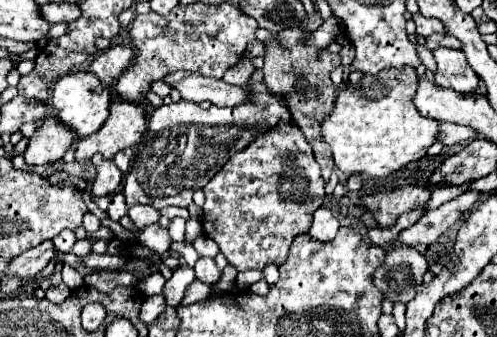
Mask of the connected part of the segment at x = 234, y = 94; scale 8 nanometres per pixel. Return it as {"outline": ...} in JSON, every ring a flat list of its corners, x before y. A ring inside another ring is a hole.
{"outline":[[175,71,167,73,163,81,171,87,177,89,181,99,201,103,201,101,211,101,213,105,225,107,225,105,239,105,251,97,247,89,241,89,237,85,227,85,221,79,209,79,203,75,195,75,189,71]]}

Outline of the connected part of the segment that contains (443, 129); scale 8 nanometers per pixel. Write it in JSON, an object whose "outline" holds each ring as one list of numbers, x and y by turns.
{"outline":[[439,123,439,131,437,131,437,141,441,145,457,145,461,141,467,141,467,139,475,139,477,137,477,131,469,131,467,127,459,127,459,125,453,125,453,123]]}

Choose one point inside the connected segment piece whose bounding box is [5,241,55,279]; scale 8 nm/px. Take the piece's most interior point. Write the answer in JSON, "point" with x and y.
{"point":[28,264]}

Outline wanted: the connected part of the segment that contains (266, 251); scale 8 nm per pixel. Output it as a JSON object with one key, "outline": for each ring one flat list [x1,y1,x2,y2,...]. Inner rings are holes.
{"outline":[[279,123,275,129,259,135,247,149,235,153,231,161,227,161,223,169,203,187,203,233,219,245,221,253,231,265,237,267,237,271,263,269,269,263,283,265,293,239,309,231,315,209,323,205,323,185,325,179,321,177,313,149,303,133,293,123]]}

